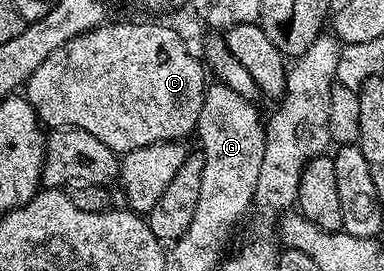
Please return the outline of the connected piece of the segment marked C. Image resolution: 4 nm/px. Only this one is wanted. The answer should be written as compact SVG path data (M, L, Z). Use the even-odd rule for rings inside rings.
M103 22L97 28L93 28L87 32L81 32L76 38L64 42L64 46L52 50L52 54L48 54L48 58L44 58L44 62L40 62L40 66L36 66L36 70L30 75L30 79L24 85L24 95L34 108L34 113L37 114L39 121L50 130L55 128L88 130L88 134L92 134L92 138L100 138L100 142L104 142L104 146L108 146L113 152L119 154L131 152L140 146L163 144L169 140L185 141L187 139L185 136L189 132L191 135L197 129L198 119L200 118L200 106L202 105L202 99L208 87L208 72L204 67L203 61L197 55L194 57L190 53L189 46L182 41L181 34L176 29L169 28L166 24L110 23Z

